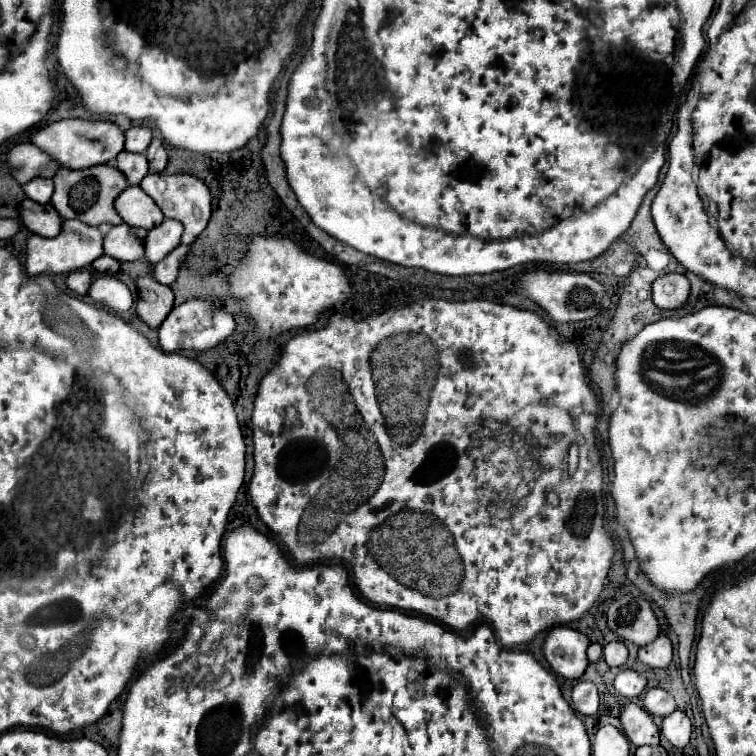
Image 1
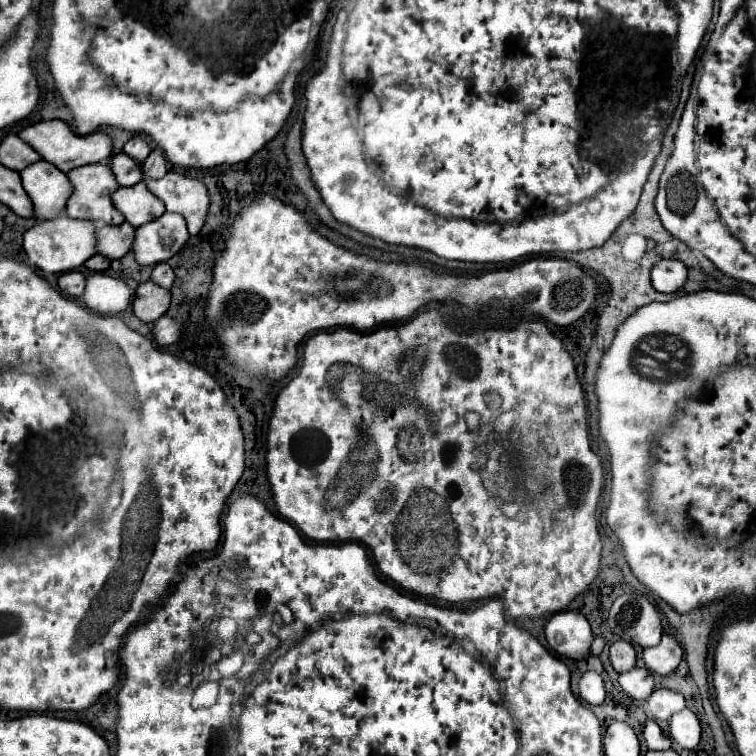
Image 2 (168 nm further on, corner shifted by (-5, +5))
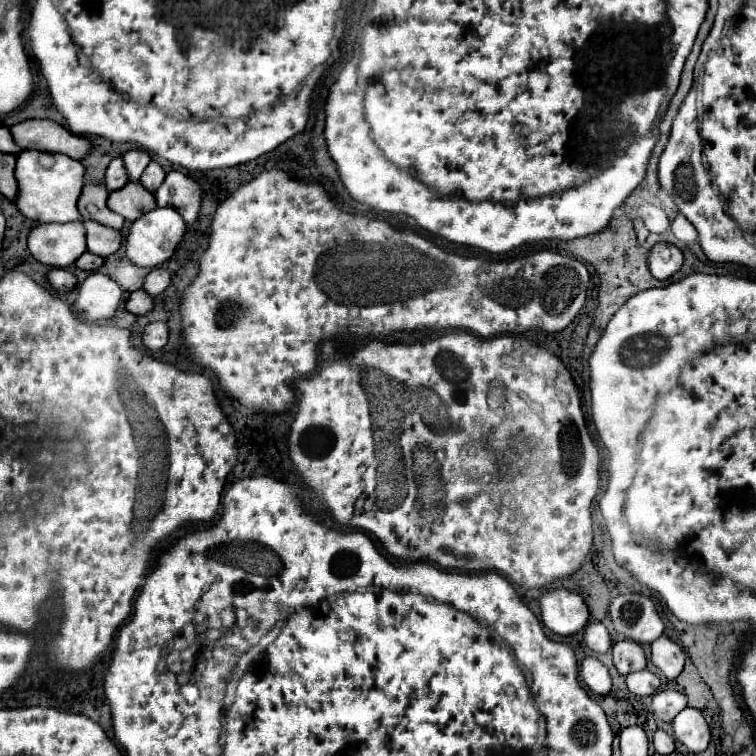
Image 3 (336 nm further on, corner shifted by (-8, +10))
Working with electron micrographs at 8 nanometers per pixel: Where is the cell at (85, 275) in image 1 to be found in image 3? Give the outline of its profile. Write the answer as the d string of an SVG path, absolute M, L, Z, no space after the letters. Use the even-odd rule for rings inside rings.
M51 268L47 274L47 280L49 280L51 288L59 294L67 294L77 286L77 278L65 268Z

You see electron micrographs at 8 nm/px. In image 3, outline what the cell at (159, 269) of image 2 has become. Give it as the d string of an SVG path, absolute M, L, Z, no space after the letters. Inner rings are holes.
M159 266L159 268L153 268L147 278L145 278L145 284L143 284L143 290L149 294L149 296L159 296L171 282L171 274L167 268Z

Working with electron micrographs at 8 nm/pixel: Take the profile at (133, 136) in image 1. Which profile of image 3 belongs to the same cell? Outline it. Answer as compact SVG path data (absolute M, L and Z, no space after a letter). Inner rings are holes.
M129 150L125 156L123 156L123 162L125 162L125 170L127 170L127 176L131 182L139 180L143 170L147 168L147 164L151 162L151 156L145 152L145 150Z

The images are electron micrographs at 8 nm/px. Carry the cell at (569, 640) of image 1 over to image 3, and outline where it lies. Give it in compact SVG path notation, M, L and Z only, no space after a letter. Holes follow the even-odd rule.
M565 588L545 590L539 598L539 606L543 624L559 636L571 636L587 626L589 620L587 604L579 594L571 590Z

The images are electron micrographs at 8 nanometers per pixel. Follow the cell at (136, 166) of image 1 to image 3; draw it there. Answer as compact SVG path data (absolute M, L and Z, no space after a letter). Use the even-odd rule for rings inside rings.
M115 158L111 160L111 164L107 166L107 172L105 172L105 186L109 192L113 190L119 190L127 184L127 172L125 172L125 166L123 166L123 160L121 158Z

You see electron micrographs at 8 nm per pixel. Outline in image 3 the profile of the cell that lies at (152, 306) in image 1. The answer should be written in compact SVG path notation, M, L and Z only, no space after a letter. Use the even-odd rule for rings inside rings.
M135 290L129 298L127 298L127 304L125 304L127 312L135 314L135 316L143 316L147 314L151 308L153 308L153 296L145 294L143 290Z

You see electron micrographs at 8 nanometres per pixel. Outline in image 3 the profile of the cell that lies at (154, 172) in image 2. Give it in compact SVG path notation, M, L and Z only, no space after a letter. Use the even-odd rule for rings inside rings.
M151 162L151 164L145 168L145 172L143 172L143 176L141 176L139 182L141 182L149 192L155 192L155 190L161 186L163 180L165 180L163 168L161 168L157 162Z

